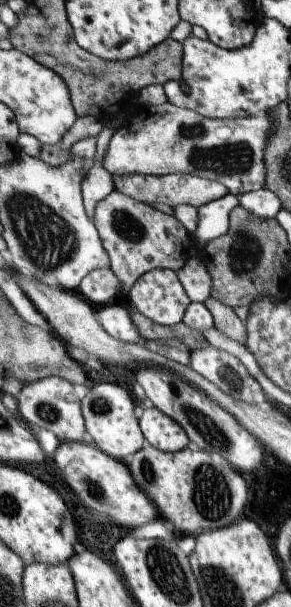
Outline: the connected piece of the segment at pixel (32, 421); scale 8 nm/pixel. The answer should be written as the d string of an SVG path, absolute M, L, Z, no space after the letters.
M50 376L26 384L16 397L18 401L18 415L26 425L44 427L52 431L62 442L82 442L85 428L83 413L81 412L81 399L74 391L74 386L58 376Z

